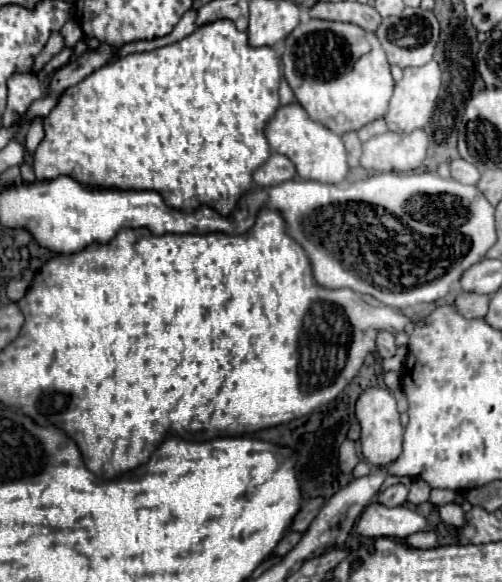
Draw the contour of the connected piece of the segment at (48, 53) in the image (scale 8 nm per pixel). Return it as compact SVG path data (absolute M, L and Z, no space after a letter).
M52 34L52 36L50 36L50 40L48 40L48 44L46 44L46 48L42 50L42 54L38 54L38 58L34 58L32 72L34 72L34 74L36 74L36 72L40 72L40 68L42 68L42 66L52 58L52 56L56 56L62 48L64 48L62 36L60 36L60 34Z

